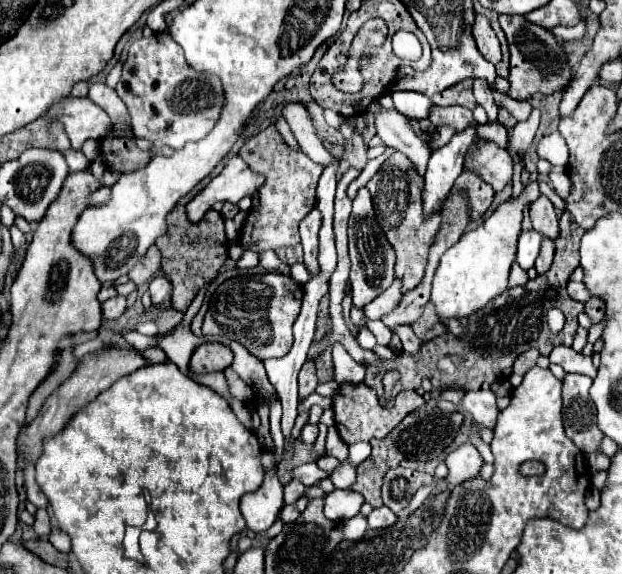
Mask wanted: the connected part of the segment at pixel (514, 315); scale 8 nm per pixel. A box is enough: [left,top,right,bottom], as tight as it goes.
[366,211,584,397]

